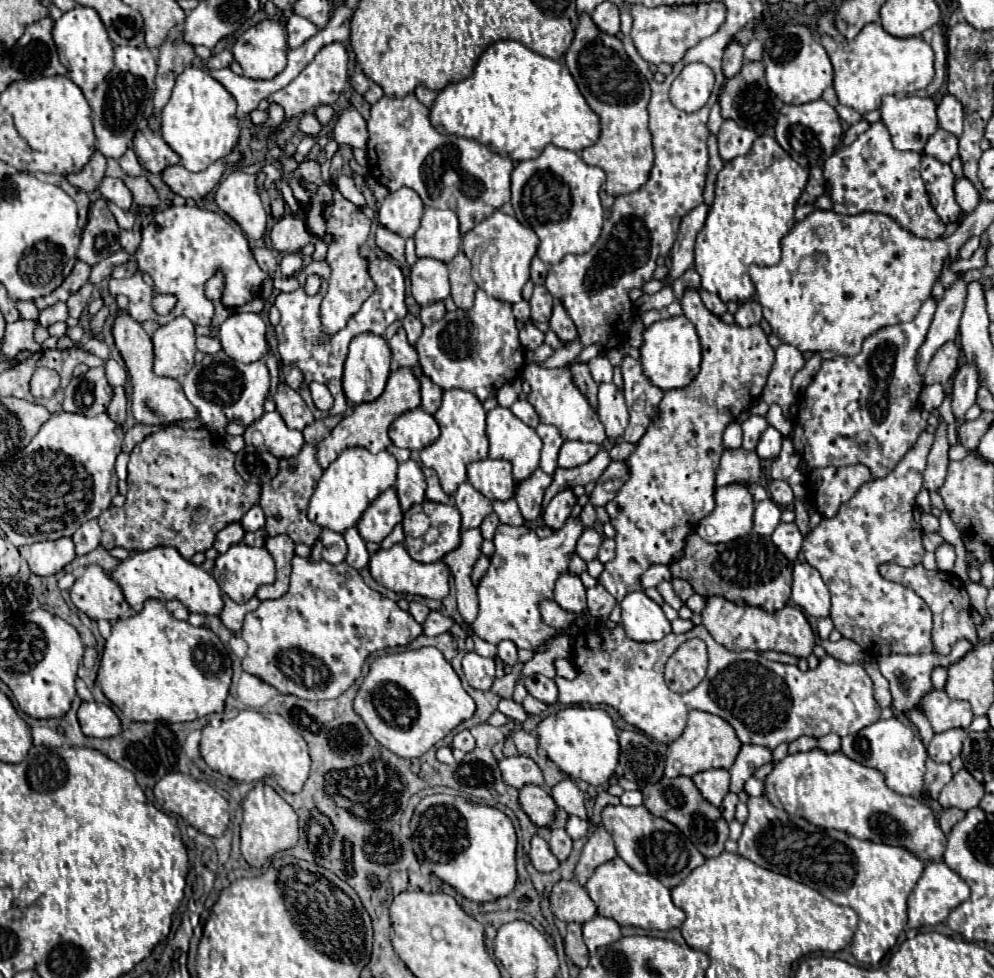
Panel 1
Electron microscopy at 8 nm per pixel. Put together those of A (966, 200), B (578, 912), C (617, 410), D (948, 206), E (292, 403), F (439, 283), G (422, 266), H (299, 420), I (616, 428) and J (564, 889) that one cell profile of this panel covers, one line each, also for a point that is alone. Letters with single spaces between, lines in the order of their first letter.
A
B J
C I
D
E H
F G

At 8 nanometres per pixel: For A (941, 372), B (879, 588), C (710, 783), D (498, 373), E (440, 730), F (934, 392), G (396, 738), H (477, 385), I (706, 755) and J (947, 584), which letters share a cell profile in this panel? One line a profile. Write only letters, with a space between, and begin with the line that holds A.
A
B
C
D H
E G
F
I
J

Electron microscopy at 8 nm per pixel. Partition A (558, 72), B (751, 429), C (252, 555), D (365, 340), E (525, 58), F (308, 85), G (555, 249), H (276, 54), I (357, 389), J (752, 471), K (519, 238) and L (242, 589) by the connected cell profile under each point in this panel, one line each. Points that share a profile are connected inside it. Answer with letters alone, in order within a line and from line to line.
A E
B
C L
D I
F
G
H
J
K

